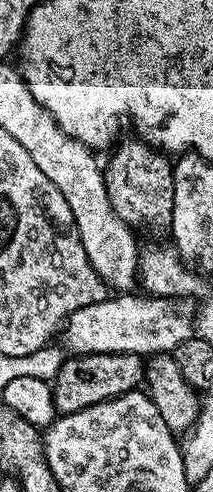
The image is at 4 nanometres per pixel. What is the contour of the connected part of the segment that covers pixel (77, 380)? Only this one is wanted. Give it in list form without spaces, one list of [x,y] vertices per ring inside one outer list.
[[[83,353],[71,356],[52,380],[55,414],[84,411],[84,407],[133,393],[143,381],[144,361],[137,353]]]

